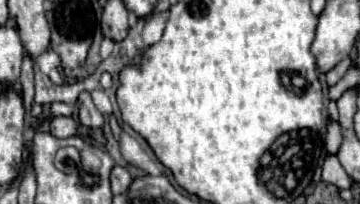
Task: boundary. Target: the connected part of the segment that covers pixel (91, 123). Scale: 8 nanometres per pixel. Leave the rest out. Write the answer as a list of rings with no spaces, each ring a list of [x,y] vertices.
[[[80,93],[78,97],[80,103],[80,123],[86,127],[102,127],[104,125],[104,115],[94,107],[90,93]]]

